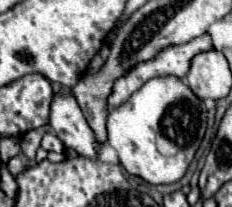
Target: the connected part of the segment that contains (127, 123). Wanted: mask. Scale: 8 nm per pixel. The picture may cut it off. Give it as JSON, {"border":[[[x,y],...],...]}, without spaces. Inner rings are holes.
{"border":[[[176,76],[154,78],[154,80],[148,80],[140,90],[136,90],[126,100],[126,104],[120,104],[118,108],[110,110],[108,144],[118,152],[120,164],[126,168],[126,172],[140,176],[148,184],[172,184],[186,174],[200,146],[200,140],[204,138],[206,122],[208,122],[208,116],[206,116],[204,102],[198,100],[194,92],[190,92],[190,86],[184,80]],[[164,122],[184,122],[184,124],[180,126],[176,124],[174,126],[176,134],[166,136]],[[158,136],[172,140],[176,150],[170,156],[158,150],[158,142],[156,142]]]}

